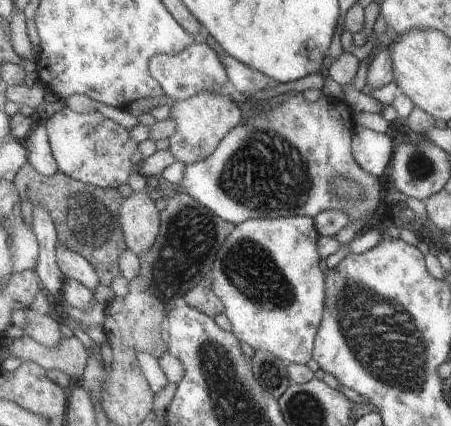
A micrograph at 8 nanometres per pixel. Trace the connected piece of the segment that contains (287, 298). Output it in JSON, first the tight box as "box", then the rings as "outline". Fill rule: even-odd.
{"box":[209,216,326,364],"outline":[[[289,216],[286,218],[265,218],[249,219],[236,226],[230,236],[225,239],[224,245],[216,256],[216,262],[213,265],[212,272],[209,274],[212,282],[210,289],[224,303],[224,314],[231,323],[233,333],[245,341],[255,351],[267,351],[271,355],[281,359],[284,362],[296,364],[306,364],[311,359],[313,351],[313,341],[316,341],[315,335],[319,335],[321,324],[321,313],[324,313],[326,299],[326,275],[321,271],[321,257],[317,253],[317,229],[315,219],[309,216]]]}

